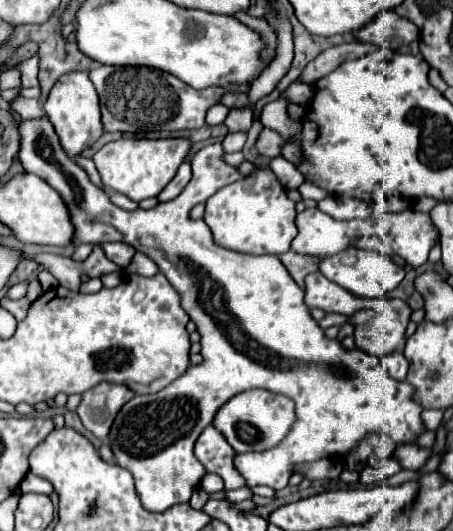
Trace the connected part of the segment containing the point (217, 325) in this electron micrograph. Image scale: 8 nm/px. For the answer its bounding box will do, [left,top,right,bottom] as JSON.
[19,117,425,511]

